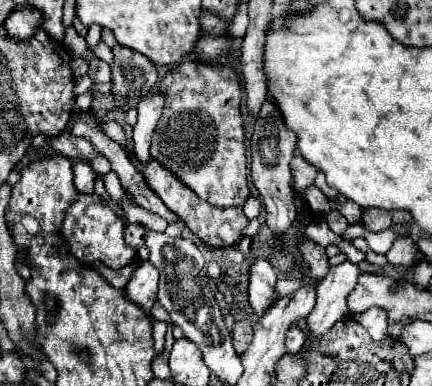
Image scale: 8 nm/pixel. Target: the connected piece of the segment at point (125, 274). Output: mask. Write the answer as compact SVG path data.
M137 259L135 262L127 265L126 267L120 270L113 270L109 267L106 267L104 264L99 261L94 262L94 269L98 272L102 273L104 278L110 283L112 286L122 289L126 287L127 283L132 277L134 270L141 264L141 261Z

